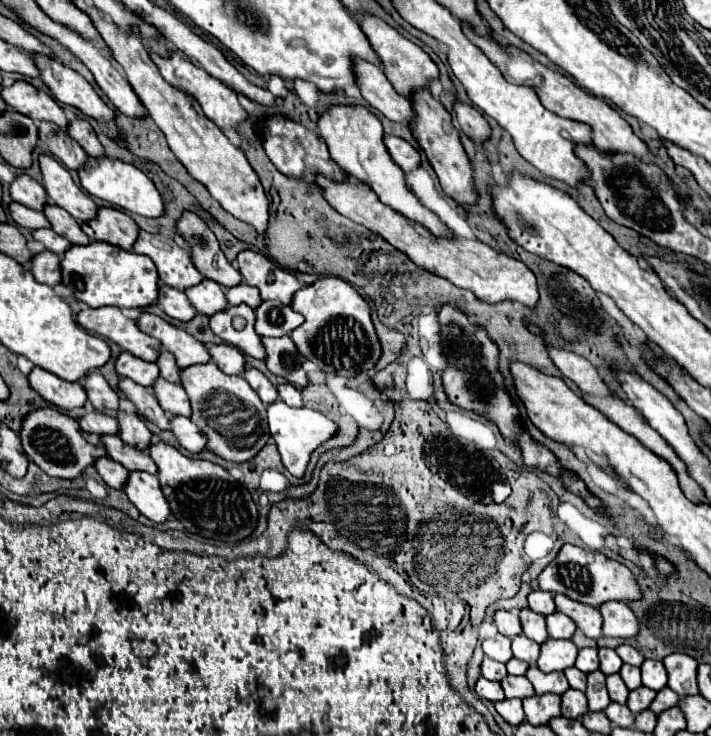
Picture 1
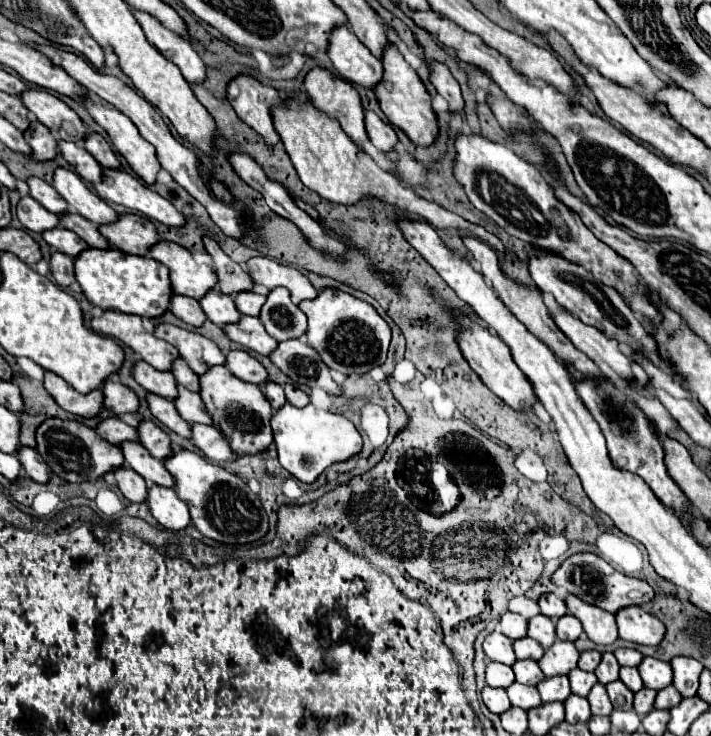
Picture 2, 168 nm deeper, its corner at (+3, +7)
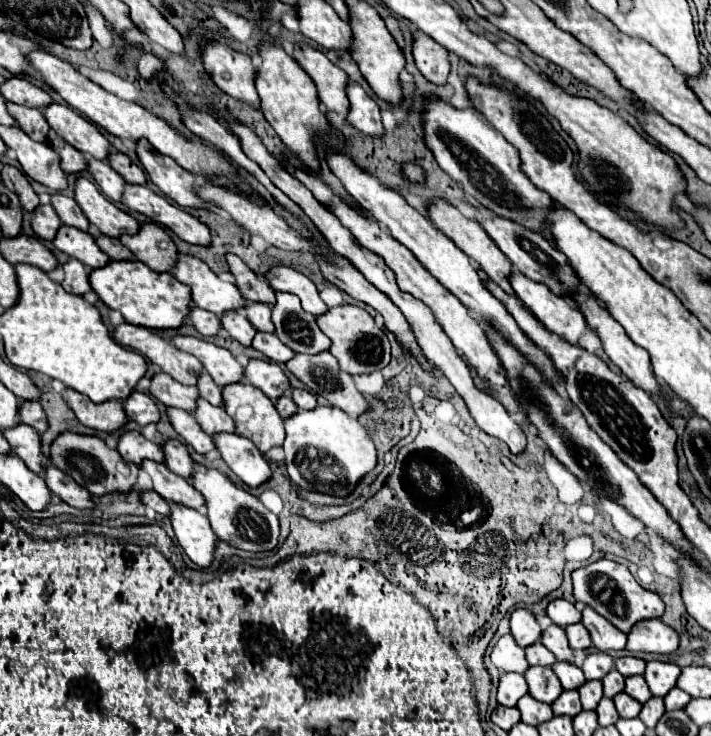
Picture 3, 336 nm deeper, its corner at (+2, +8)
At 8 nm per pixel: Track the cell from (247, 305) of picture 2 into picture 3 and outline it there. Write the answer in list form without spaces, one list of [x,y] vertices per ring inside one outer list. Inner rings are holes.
[[[248,302],[246,304],[246,316],[252,322],[252,326],[256,330],[262,332],[274,332],[274,324],[270,320],[270,308],[268,304],[256,304],[256,302]]]

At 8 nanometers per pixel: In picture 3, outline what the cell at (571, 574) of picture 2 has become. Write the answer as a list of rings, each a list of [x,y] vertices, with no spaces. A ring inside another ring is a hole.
[[[600,558],[588,566],[574,570],[572,586],[574,586],[574,598],[578,602],[594,608],[622,632],[628,632],[638,620],[660,618],[664,612],[664,602],[656,592],[642,588],[624,564],[618,564],[608,558]]]

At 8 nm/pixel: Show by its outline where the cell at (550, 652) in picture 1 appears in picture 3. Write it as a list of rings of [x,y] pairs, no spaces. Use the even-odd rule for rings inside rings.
[[[556,662],[552,666],[552,670],[556,672],[556,676],[560,678],[564,690],[572,690],[572,688],[578,688],[580,684],[584,684],[584,672],[580,666],[576,664],[564,664],[564,662]]]

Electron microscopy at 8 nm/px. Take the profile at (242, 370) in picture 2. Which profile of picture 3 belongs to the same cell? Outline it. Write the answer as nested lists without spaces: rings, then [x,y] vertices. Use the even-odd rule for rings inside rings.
[[[250,358],[248,364],[244,366],[244,382],[260,388],[270,400],[280,398],[284,386],[288,384],[282,368],[276,362],[266,362],[256,358]]]

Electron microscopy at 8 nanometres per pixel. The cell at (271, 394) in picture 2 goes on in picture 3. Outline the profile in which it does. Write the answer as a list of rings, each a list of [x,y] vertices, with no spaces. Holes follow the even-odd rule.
[[[280,396],[280,400],[276,400],[274,406],[276,406],[276,410],[278,410],[278,414],[282,418],[288,418],[288,416],[292,416],[296,412],[296,404],[288,396]]]

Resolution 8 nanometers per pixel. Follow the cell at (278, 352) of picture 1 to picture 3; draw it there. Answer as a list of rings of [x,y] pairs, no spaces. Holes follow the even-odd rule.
[[[318,352],[316,356],[312,354],[294,354],[292,360],[286,362],[286,368],[300,380],[306,384],[306,388],[316,394],[326,398],[332,406],[344,410],[350,416],[360,416],[362,412],[368,410],[368,402],[364,400],[364,396],[360,394],[360,390],[354,386],[354,380],[350,374],[342,372],[338,368],[338,360],[330,354],[330,352]]]

